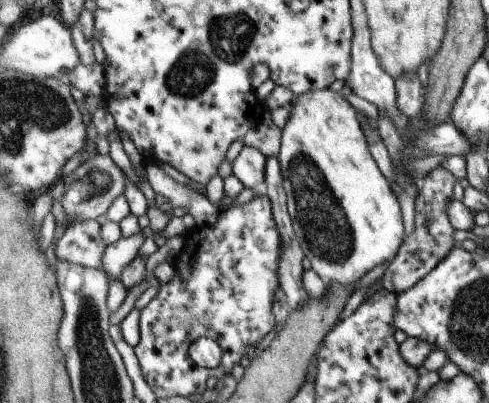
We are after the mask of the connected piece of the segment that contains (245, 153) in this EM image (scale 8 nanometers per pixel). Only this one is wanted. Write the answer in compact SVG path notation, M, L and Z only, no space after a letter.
M244 145L239 155L231 163L233 174L243 187L255 191L266 183L268 157L256 147Z

